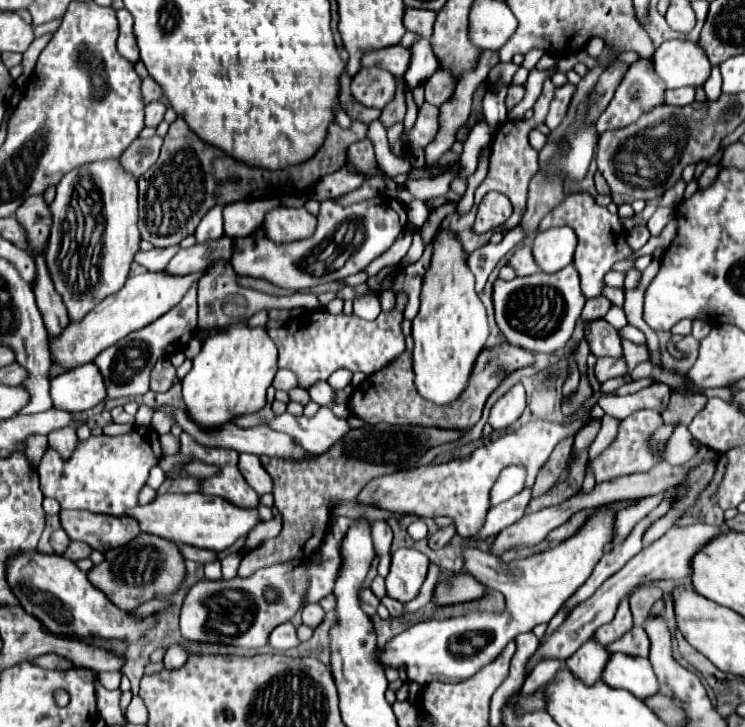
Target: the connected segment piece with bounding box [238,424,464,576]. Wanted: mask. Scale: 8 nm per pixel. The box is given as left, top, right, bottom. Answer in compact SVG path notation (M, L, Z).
M368 424L364 428L352 430L334 444L334 448L326 454L320 454L318 460L294 464L288 460L278 460L270 456L262 456L260 462L264 470L274 480L274 502L278 512L284 518L282 532L260 544L258 548L246 552L242 556L238 576L250 576L260 568L282 564L292 558L308 560L322 544L328 522L332 516L330 502L352 502L358 492L372 480L384 474L394 474L414 466L430 448L456 442L462 438L462 430L444 430L444 428L426 428L426 426L392 426L392 424Z

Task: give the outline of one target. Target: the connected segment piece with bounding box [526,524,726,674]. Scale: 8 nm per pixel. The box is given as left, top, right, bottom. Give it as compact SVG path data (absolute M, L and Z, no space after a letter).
M692 524L692 526L674 526L672 530L668 530L660 540L652 542L650 546L646 546L642 552L638 552L638 556L634 556L618 574L610 576L596 592L592 598L588 598L586 602L578 604L574 608L574 612L570 612L570 616L564 620L564 624L560 624L558 630L554 630L536 650L536 654L528 660L526 664L526 674L532 672L532 668L544 660L544 658L552 658L552 660L566 660L574 654L574 650L578 650L586 640L590 640L594 636L594 632L610 622L616 614L616 608L620 604L622 598L630 596L630 592L634 592L636 586L644 586L656 580L680 580L686 578L690 574L690 556L696 552L696 548L702 548L710 538L718 536L720 532L724 532L726 528L716 528L716 526L708 526L708 524Z

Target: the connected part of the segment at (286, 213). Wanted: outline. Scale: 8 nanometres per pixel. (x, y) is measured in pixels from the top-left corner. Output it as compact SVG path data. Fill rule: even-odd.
M274 208L264 218L264 228L270 240L284 244L310 238L316 232L316 216L306 208Z

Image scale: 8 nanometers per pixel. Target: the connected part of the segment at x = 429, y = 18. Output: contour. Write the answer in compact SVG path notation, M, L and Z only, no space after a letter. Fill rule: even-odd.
M406 8L404 14L404 26L410 32L416 32L424 38L432 36L432 24L436 20L436 12L430 10L414 10L414 8Z

